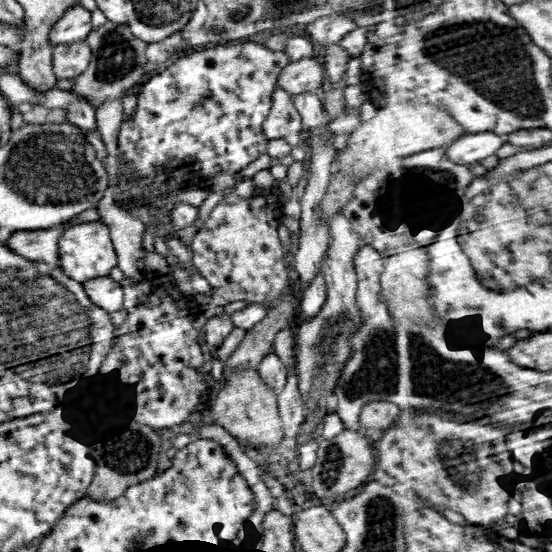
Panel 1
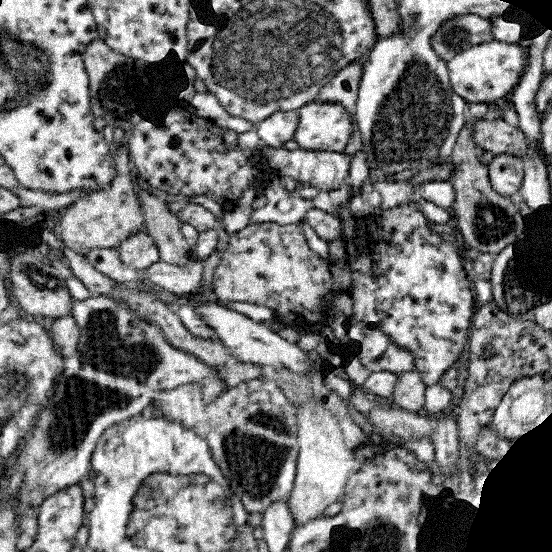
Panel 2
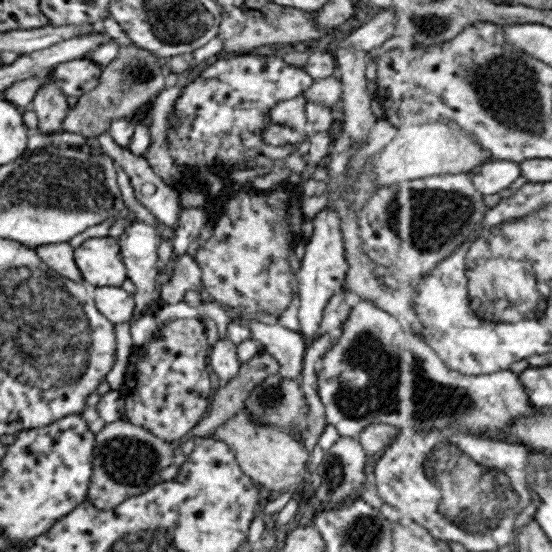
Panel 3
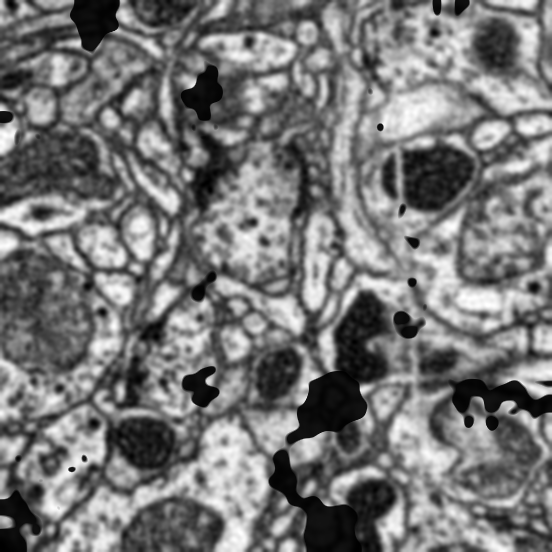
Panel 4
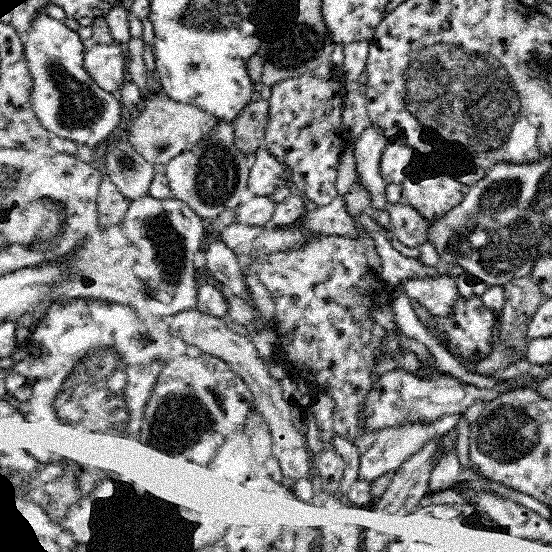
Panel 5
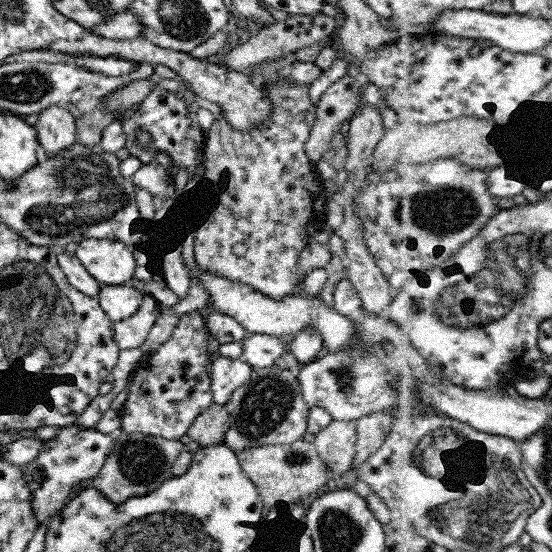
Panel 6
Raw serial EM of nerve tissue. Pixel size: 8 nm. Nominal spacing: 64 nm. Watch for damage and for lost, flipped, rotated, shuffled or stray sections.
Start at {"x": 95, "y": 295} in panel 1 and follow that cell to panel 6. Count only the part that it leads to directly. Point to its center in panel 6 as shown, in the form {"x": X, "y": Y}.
{"x": 119, "y": 302}

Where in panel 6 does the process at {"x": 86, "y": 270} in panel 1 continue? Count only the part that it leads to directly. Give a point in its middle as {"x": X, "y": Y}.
{"x": 112, "y": 263}

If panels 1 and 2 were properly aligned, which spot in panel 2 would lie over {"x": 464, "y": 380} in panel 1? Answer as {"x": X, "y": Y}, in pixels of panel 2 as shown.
{"x": 66, "y": 429}

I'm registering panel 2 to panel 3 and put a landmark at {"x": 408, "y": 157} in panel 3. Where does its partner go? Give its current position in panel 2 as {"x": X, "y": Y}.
{"x": 321, "y": 455}

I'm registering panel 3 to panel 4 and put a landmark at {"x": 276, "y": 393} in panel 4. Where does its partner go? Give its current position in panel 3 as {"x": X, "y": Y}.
{"x": 266, "y": 420}

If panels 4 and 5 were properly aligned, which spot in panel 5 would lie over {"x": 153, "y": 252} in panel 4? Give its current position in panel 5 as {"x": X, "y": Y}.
{"x": 386, "y": 210}

